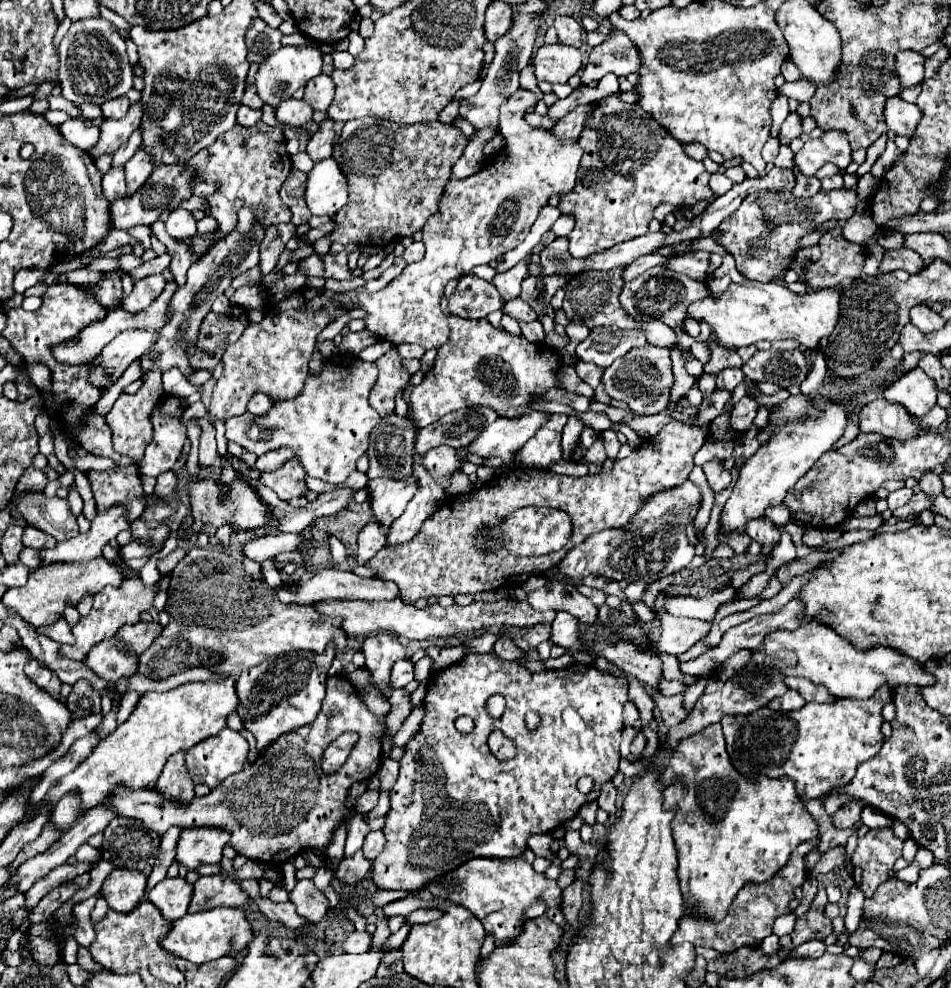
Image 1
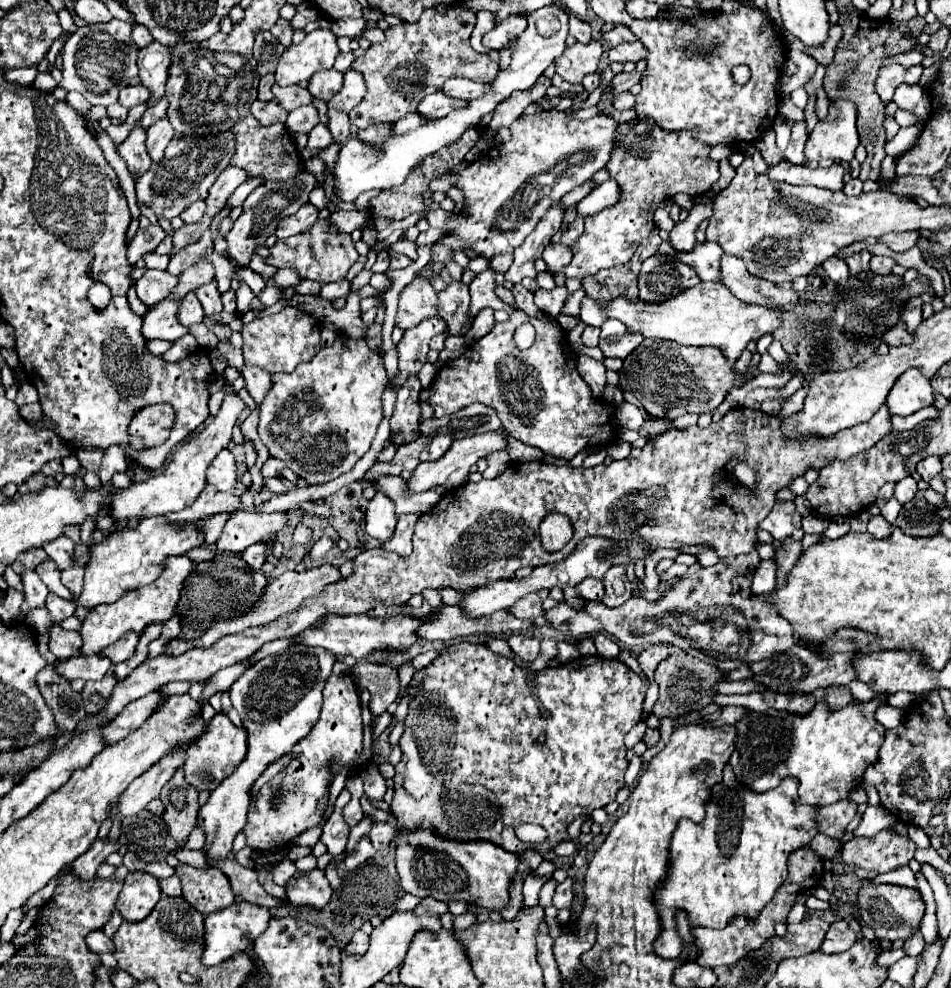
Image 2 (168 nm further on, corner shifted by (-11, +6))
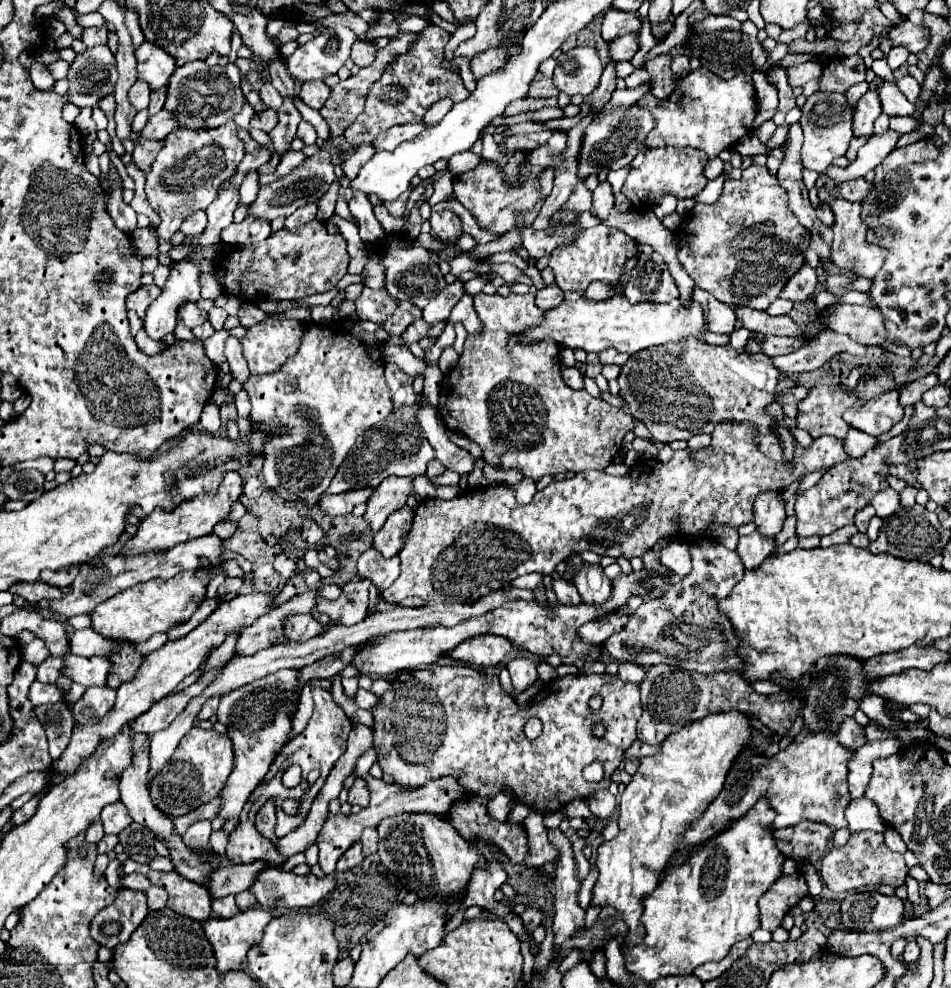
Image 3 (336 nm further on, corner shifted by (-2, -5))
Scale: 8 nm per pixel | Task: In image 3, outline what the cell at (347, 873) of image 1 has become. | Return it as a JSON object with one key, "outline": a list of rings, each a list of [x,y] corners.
{"outline":[[[354,843],[354,845],[352,845],[352,847],[350,847],[350,849],[348,849],[340,859],[338,859],[336,871],[338,871],[338,873],[348,871],[348,869],[360,865],[362,859],[364,859],[364,855],[362,855],[362,845],[360,845],[360,843]]]}

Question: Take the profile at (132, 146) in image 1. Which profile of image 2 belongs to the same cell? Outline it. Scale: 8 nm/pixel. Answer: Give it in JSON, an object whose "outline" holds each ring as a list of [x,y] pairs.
{"outline":[[[163,96],[163,98],[159,98],[153,106],[149,106],[149,108],[145,110],[145,114],[143,114],[143,118],[141,118],[141,124],[143,124],[145,128],[149,128],[155,120],[159,120],[159,118],[163,118],[163,116],[165,116],[167,106],[169,106],[167,98],[165,98],[165,96]]]}

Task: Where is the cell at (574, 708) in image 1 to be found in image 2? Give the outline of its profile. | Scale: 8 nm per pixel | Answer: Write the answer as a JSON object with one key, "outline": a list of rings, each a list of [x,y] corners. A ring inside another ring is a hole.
{"outline":[[[453,644],[447,646],[439,652],[439,656],[425,666],[423,670],[415,672],[413,684],[409,684],[409,712],[405,718],[405,730],[399,740],[401,748],[401,762],[395,766],[395,796],[393,796],[393,816],[395,816],[395,826],[399,832],[415,830],[415,828],[435,828],[443,838],[451,838],[457,842],[467,842],[467,840],[477,840],[479,836],[491,836],[491,842],[501,846],[507,852],[523,854],[525,850],[535,850],[539,854],[549,852],[553,846],[559,842],[567,840],[567,826],[581,814],[591,814],[597,808],[607,806],[609,802],[615,800],[615,794],[619,788],[625,786],[625,770],[627,770],[627,760],[625,760],[625,744],[623,738],[625,734],[643,718],[643,700],[649,688],[649,680],[641,678],[635,674],[631,668],[627,668],[619,660],[605,660],[599,656],[581,656],[577,660],[571,660],[567,664],[561,664],[557,668],[545,668],[537,672],[537,696],[529,692],[529,686],[525,684],[525,670],[515,666],[513,660],[503,658],[501,654],[491,652],[483,644]],[[547,712],[547,716],[543,714]],[[545,734],[545,742],[539,744],[537,736]],[[499,786],[499,788],[497,788]],[[519,824],[539,824],[547,830],[547,840],[543,844],[523,844],[515,836],[515,826]]]}

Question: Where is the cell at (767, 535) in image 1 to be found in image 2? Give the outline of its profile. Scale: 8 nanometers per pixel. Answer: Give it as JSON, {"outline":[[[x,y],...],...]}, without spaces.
{"outline":[[[775,502],[769,516],[759,526],[775,540],[783,540],[801,528],[801,514],[795,510],[795,502]]]}

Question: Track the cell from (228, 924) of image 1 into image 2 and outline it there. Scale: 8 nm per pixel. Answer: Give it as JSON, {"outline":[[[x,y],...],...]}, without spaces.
{"outline":[[[245,900],[233,902],[229,908],[223,908],[223,910],[217,910],[213,914],[205,916],[205,952],[203,952],[203,964],[207,964],[207,966],[221,964],[221,962],[229,960],[231,956],[235,956],[237,952],[243,952],[249,946],[253,946],[255,938],[265,932],[269,920],[271,920],[269,908],[245,904]]]}

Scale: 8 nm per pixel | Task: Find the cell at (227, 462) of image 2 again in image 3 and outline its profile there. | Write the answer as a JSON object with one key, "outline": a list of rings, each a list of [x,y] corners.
{"outline":[[[228,471],[214,495],[198,495],[194,499],[182,501],[174,511],[164,511],[164,509],[152,511],[144,521],[138,523],[136,535],[130,541],[126,541],[120,555],[122,557],[138,557],[138,555],[148,555],[148,553],[162,553],[162,551],[166,551],[178,543],[184,543],[188,539],[210,535],[214,525],[218,521],[226,519],[226,515],[230,513],[230,505],[238,499],[240,493],[242,493],[240,475],[236,471]]]}

